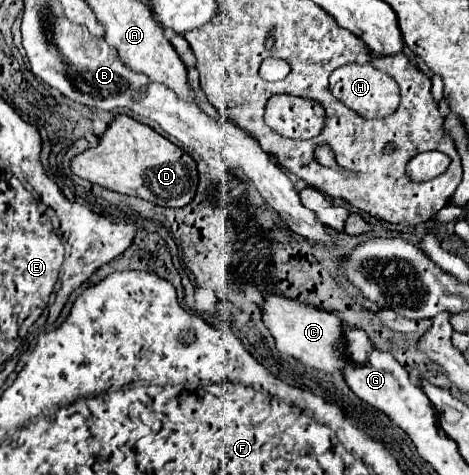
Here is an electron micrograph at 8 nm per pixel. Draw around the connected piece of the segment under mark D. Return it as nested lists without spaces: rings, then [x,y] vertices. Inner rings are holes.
[[[118,115],[96,149],[86,149],[72,159],[72,171],[108,191],[140,197],[160,207],[186,207],[198,187],[198,171],[194,159],[176,147],[166,137],[158,135],[148,125],[134,121],[128,115]]]

